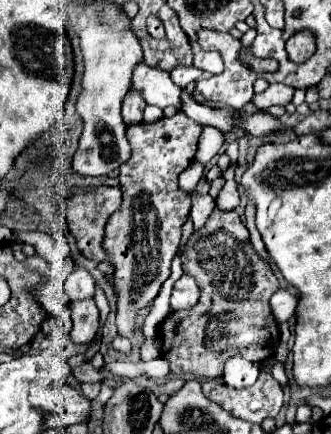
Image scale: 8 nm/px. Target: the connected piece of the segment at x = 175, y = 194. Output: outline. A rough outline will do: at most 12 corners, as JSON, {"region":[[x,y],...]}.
{"region":[[203,126],[127,128],[123,204],[103,240],[117,328],[135,330],[171,274],[191,210],[177,178]]}

